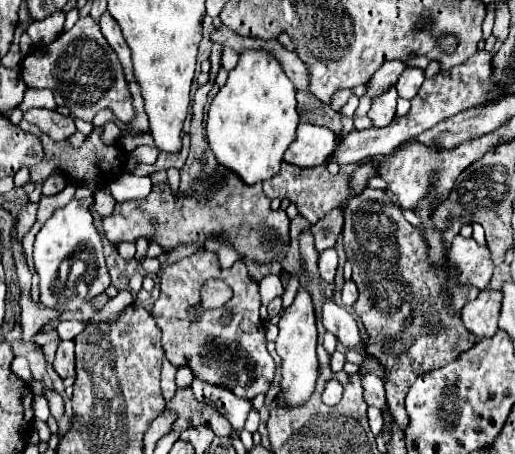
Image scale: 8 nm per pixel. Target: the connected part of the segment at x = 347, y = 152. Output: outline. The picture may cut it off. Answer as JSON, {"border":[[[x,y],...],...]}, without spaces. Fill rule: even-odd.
{"border":[[[477,51],[469,61],[465,61],[465,65],[457,65],[451,71],[445,73],[437,73],[431,79],[425,79],[425,83],[421,85],[419,93],[411,99],[411,111],[405,117],[395,117],[387,127],[371,127],[371,129],[363,129],[363,131],[351,131],[343,143],[337,145],[335,155],[329,159],[329,163],[357,163],[357,161],[365,161],[369,157],[375,157],[377,153],[391,153],[395,147],[399,147],[403,141],[431,129],[433,125],[437,125],[443,119],[453,117],[455,113],[481,105],[491,87],[491,53],[487,51]]]}

